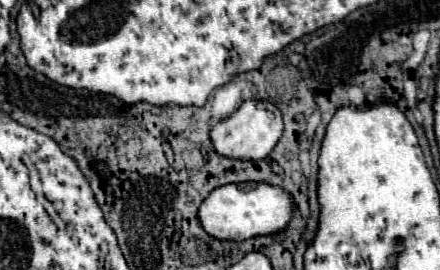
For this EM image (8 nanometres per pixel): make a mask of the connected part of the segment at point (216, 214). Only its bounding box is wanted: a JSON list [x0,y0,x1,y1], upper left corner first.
[199,182,295,242]

